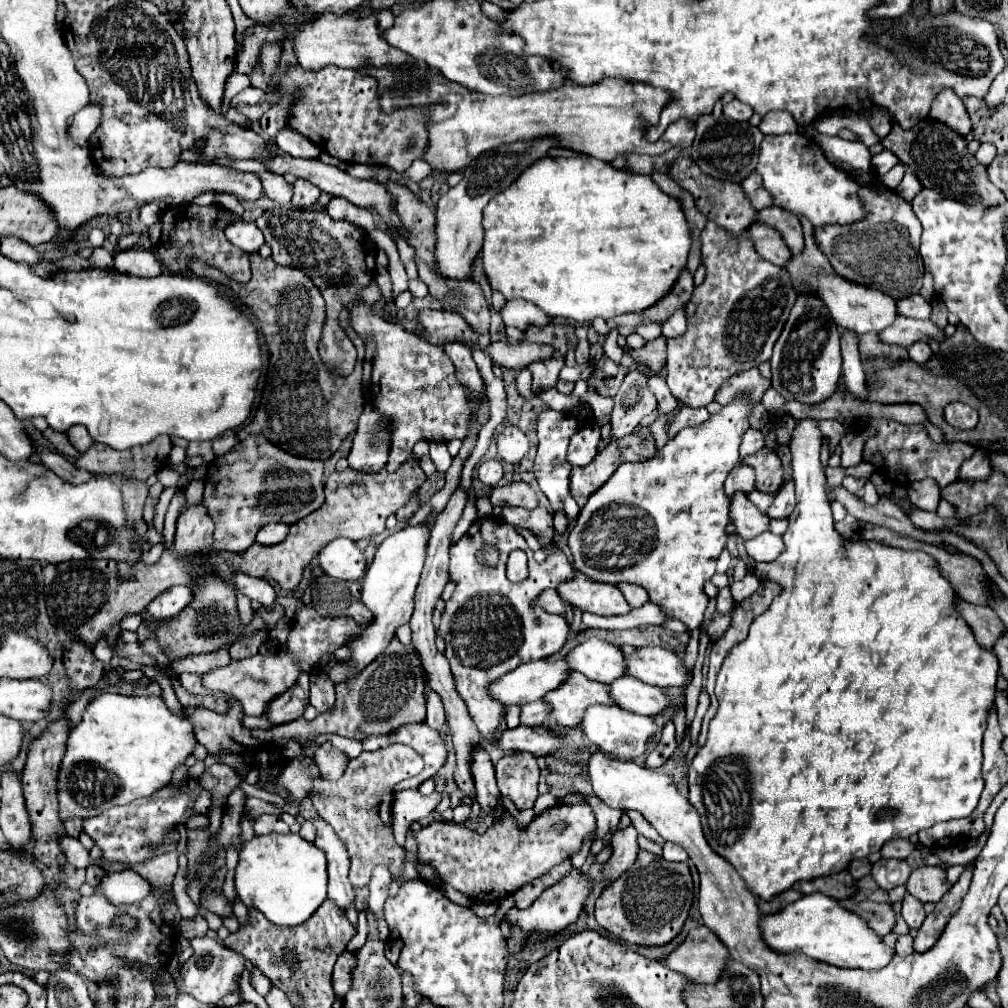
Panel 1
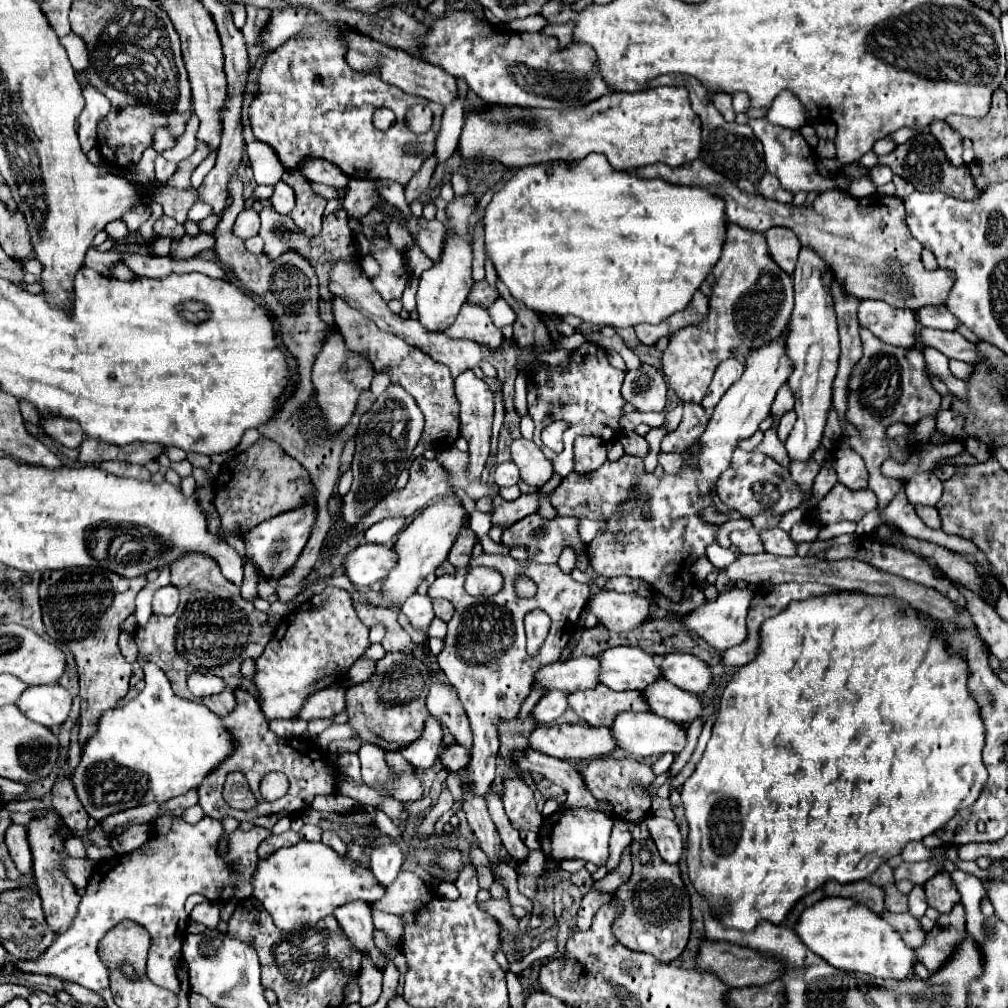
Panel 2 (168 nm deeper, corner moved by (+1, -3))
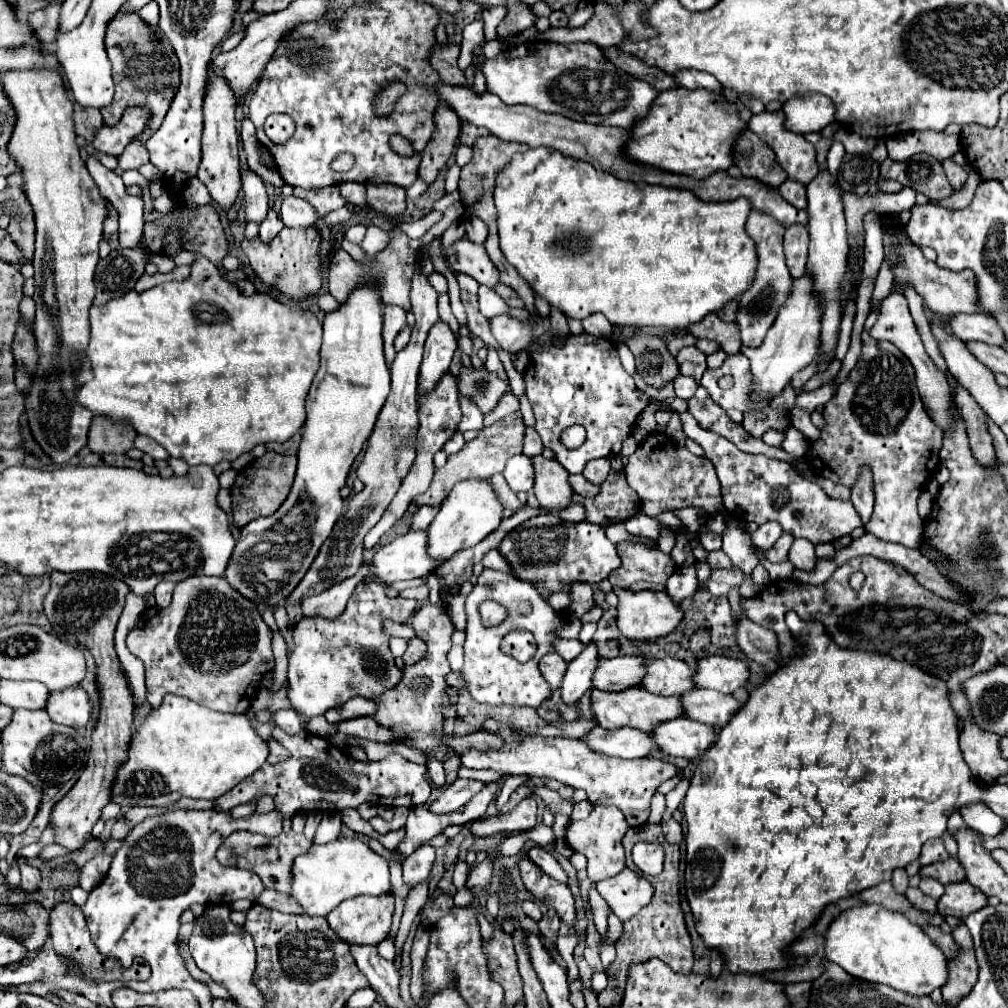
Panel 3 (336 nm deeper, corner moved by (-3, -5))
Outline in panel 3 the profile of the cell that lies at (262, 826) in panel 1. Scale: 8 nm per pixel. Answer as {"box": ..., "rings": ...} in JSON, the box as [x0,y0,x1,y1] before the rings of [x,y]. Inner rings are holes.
{"box":[217,831,311,895],"rings":[[[235,831],[231,833],[223,845],[219,847],[217,851],[217,861],[221,865],[231,865],[231,867],[243,867],[243,869],[251,869],[255,871],[263,885],[269,887],[269,889],[277,889],[281,893],[287,893],[289,895],[289,873],[291,873],[291,863],[293,863],[293,857],[309,851],[311,843],[305,839],[303,833],[281,833],[277,837],[265,837],[265,835],[249,835],[247,839],[247,831]]]}

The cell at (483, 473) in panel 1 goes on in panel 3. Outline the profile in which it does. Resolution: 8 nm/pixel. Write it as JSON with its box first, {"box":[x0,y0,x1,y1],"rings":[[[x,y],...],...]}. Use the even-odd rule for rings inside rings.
{"box":[503,455,533,493],"rings":[[[515,455],[507,461],[507,467],[503,471],[507,485],[519,493],[519,491],[529,491],[533,487],[533,465],[527,455]]]}

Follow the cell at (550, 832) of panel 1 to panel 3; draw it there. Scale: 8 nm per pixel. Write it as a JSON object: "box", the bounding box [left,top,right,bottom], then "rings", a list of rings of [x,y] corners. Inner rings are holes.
{"box":[565,807,629,883],"rings":[[[593,807],[591,815],[587,819],[571,821],[567,825],[565,841],[573,851],[583,853],[587,857],[587,875],[593,883],[613,877],[625,869],[625,851],[623,851],[621,839],[627,833],[627,829],[629,829],[629,825],[623,817],[623,813],[613,807]]]}

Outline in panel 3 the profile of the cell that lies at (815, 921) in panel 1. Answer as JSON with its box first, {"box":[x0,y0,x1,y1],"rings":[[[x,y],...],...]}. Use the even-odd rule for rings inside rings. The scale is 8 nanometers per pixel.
{"box":[825,903,945,995],"rings":[[[863,903],[831,921],[825,931],[825,957],[841,965],[849,975],[871,983],[885,983],[911,995],[929,995],[945,983],[945,955],[905,915]]]}

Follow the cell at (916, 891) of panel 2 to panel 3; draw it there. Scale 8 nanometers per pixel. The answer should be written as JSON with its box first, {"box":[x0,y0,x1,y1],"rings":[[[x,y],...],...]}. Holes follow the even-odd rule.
{"box":[919,879,945,899],"rings":[[[921,879],[921,883],[919,883],[919,889],[921,889],[925,895],[929,895],[929,897],[933,897],[933,899],[939,899],[945,887],[943,887],[939,881],[933,881],[933,879]]]}

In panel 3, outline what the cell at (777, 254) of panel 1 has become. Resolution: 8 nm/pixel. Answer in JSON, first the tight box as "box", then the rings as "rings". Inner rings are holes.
{"box":[783,225,807,279],"rings":[[[791,225],[785,229],[783,235],[783,247],[785,247],[785,259],[787,267],[793,279],[799,279],[805,275],[805,261],[807,261],[807,227],[803,225]]]}

